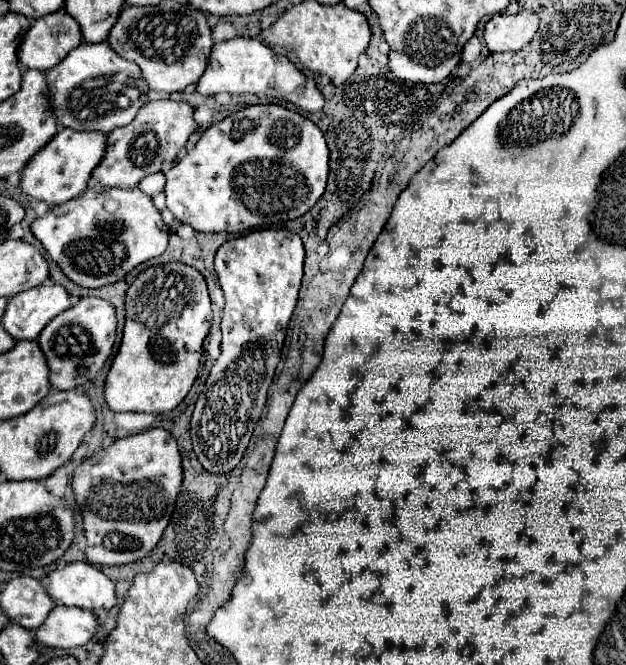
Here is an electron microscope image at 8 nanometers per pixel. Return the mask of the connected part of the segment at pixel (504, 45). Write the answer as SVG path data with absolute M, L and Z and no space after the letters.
M522 10L514 16L492 16L484 28L484 40L490 52L522 50L538 30L538 16L530 10Z

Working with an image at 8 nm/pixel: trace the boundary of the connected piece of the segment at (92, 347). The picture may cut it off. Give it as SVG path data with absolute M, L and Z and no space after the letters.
M86 296L68 312L60 314L48 324L48 330L40 334L38 342L42 352L46 354L50 366L50 384L56 390L72 390L92 380L104 366L104 362L112 354L112 346L116 340L116 310L108 300Z

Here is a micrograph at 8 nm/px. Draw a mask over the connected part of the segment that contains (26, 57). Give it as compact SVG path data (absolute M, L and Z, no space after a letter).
M58 10L58 12L44 16L44 18L34 20L32 28L26 32L26 36L18 48L18 58L24 68L34 68L34 70L46 72L52 66L60 64L60 60L64 60L72 48L80 46L82 40L84 38L80 34L80 24L74 18L70 18L66 14L66 10Z

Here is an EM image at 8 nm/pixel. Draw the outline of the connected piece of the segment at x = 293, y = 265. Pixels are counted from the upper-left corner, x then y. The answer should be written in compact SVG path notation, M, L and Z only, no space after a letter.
M256 230L226 242L224 246L220 246L216 254L216 272L226 298L222 316L222 354L212 366L212 372L206 380L204 396L198 396L190 424L194 454L198 456L204 470L208 470L210 474L232 472L242 460L244 450L248 448L254 426L264 410L270 382L280 362L286 326L298 302L302 266L304 266L304 244L300 236L290 230Z

